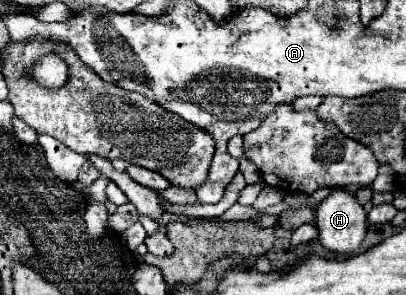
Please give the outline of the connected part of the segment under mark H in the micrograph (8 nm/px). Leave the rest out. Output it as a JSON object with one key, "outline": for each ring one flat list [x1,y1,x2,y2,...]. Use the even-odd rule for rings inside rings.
{"outline":[[335,188,323,202,321,206,315,210,315,228,319,230,319,242,323,248,327,248,329,252,335,254,351,254,359,248,359,244,365,238,367,232,367,216,363,206,359,206,355,202,355,198,339,188]]}

